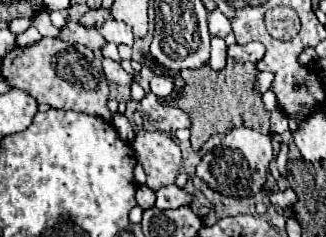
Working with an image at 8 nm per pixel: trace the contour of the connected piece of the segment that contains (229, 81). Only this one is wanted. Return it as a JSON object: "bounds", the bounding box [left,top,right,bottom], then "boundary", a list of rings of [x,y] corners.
{"bounds":[177,57,271,151],"boundary":[[[227,57],[227,65],[221,71],[215,71],[209,63],[199,69],[181,71],[185,87],[177,99],[177,107],[191,117],[191,145],[195,151],[201,149],[211,135],[225,135],[237,125],[269,133],[271,113],[265,109],[261,93],[257,91],[257,75],[257,63],[237,63],[233,57]]]}

